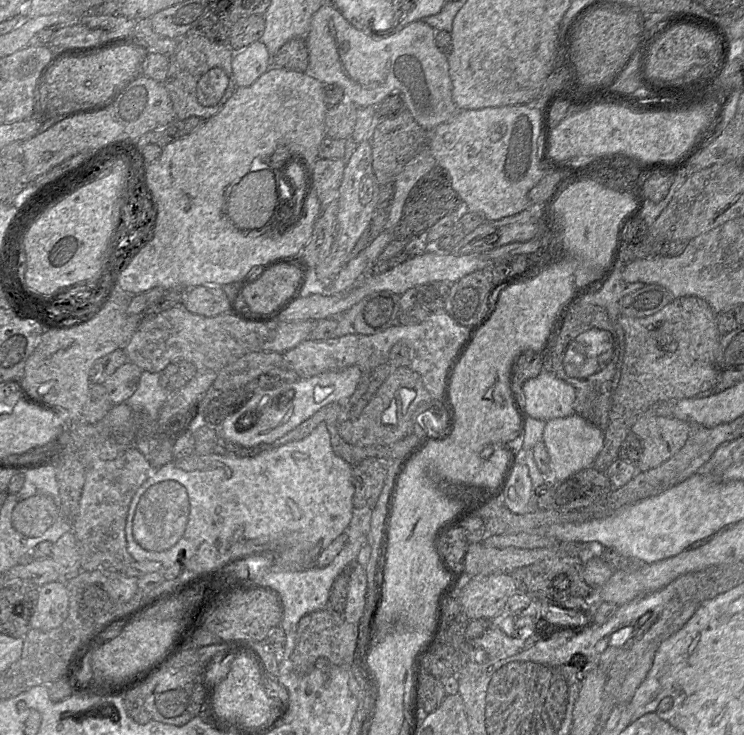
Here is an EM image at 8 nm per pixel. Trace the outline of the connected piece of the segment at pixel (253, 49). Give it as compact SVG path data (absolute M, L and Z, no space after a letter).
M256 41L242 51L236 52L232 60L232 70L236 87L250 86L270 66L270 54L261 41Z

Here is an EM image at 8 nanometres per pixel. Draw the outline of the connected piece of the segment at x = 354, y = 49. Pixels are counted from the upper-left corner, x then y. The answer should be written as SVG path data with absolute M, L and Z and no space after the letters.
M327 3L311 19L305 38L309 53L309 64L305 72L323 84L340 86L345 98L357 107L374 106L389 94L399 94L416 122L426 131L430 131L450 120L458 110L452 98L448 58L437 47L435 35L434 28L420 20L408 24L397 33L374 39L355 28L335 6Z

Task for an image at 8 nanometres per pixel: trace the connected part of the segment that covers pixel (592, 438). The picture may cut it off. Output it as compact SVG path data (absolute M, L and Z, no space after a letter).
M573 414L548 420L545 424L542 442L550 458L550 478L548 480L563 480L581 469L593 466L595 458L604 445L604 431L585 418Z

